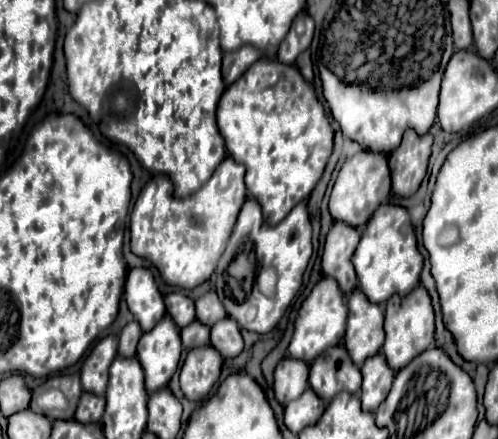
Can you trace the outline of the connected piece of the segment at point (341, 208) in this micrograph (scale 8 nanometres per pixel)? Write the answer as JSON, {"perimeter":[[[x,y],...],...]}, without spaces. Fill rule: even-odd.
{"perimeter":[[[363,149],[359,153],[355,153],[353,157],[349,157],[331,191],[331,199],[329,199],[329,213],[333,215],[333,219],[337,221],[345,221],[353,227],[361,227],[369,221],[371,213],[379,207],[379,203],[389,195],[391,191],[391,179],[389,179],[389,167],[387,167],[387,157],[383,153],[375,153],[369,149]]]}

